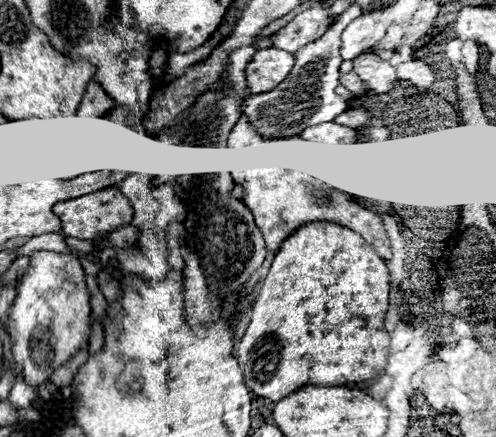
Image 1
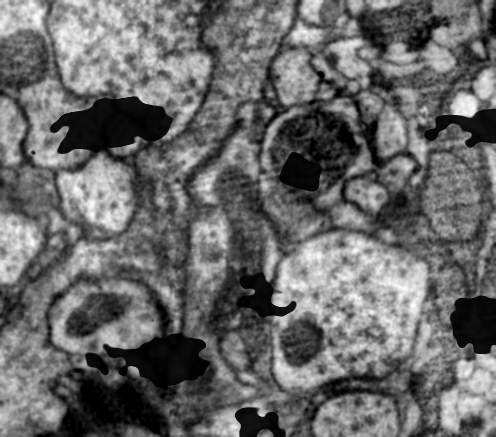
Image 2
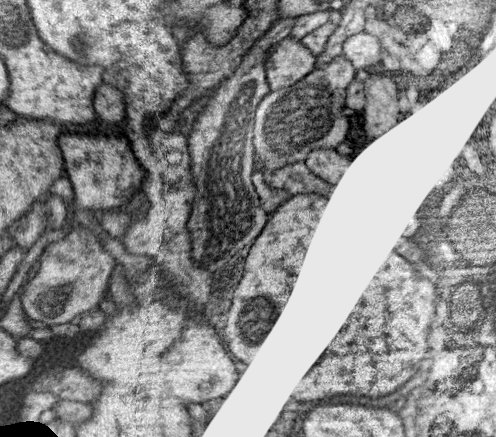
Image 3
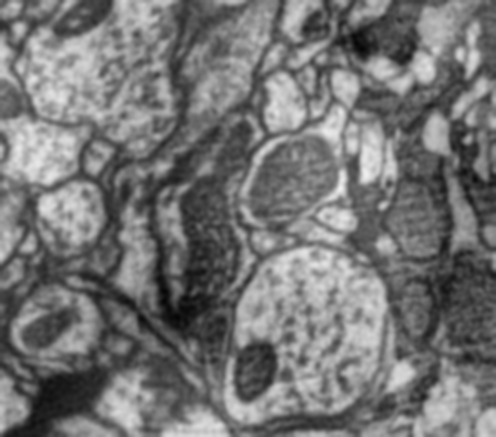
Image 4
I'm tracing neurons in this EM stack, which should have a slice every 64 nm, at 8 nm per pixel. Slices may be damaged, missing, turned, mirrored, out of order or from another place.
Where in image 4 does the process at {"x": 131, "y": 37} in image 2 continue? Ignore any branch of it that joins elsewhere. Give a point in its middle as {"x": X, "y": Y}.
{"x": 100, "y": 59}

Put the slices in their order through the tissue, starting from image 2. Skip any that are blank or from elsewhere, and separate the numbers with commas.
2, 4, 3, 1

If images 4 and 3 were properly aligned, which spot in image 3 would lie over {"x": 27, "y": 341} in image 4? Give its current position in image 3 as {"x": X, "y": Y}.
{"x": 43, "y": 305}

